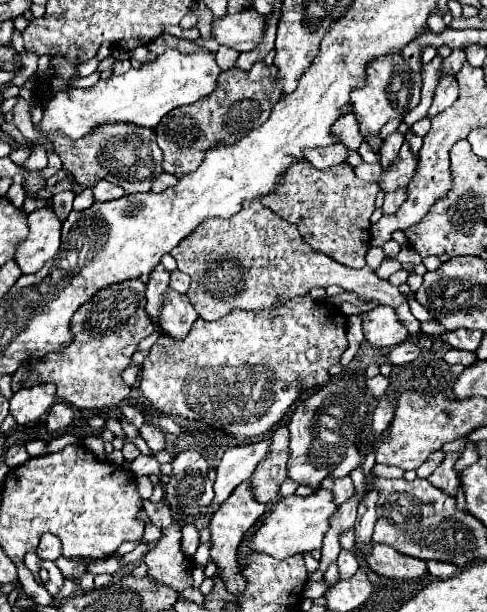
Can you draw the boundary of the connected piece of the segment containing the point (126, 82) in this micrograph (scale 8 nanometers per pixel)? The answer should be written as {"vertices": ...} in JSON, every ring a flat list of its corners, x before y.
{"vertices":[[166,50,154,62,146,62,142,68,130,68,126,74,100,80,90,88,72,88,68,92,56,92,44,104,44,116,38,124,42,134,62,132,64,136,78,140,96,130,96,126,108,122,128,122,136,126,156,128,160,118,170,110,192,104,208,96,216,88,220,68,214,60,214,52,200,50,194,54,182,54,178,50]]}

